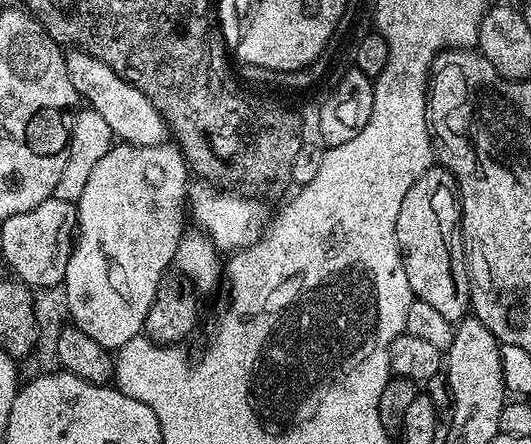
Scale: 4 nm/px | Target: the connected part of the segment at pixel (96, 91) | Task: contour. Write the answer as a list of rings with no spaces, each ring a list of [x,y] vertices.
[[[82,47],[79,48],[66,53],[69,82],[73,82],[73,90],[77,90],[80,101],[86,107],[97,110],[101,118],[105,118],[112,137],[124,144],[134,144],[136,148],[148,148],[164,143],[168,139],[169,129],[163,121],[163,115],[153,107],[149,98],[145,98],[141,90],[121,79],[116,72],[109,70],[105,62],[101,62]]]

